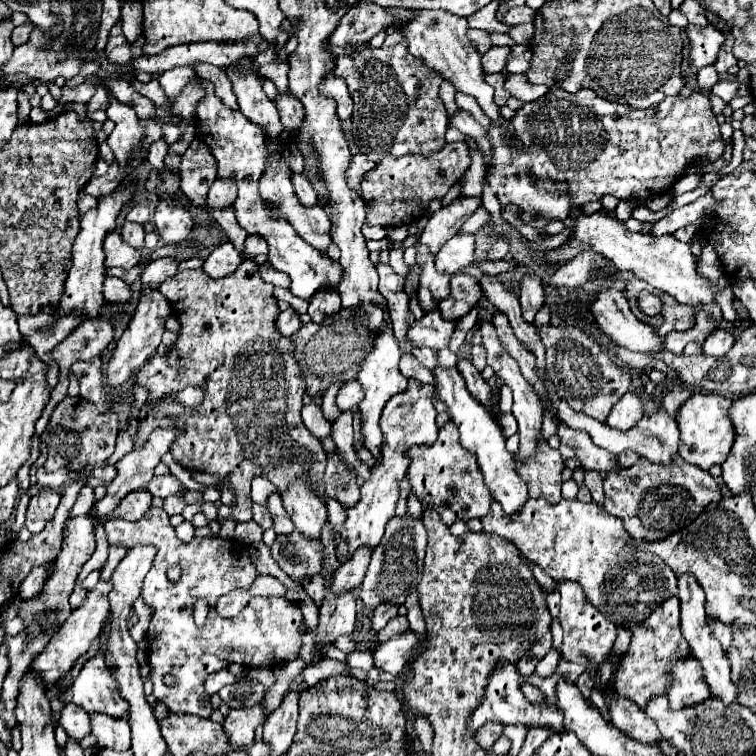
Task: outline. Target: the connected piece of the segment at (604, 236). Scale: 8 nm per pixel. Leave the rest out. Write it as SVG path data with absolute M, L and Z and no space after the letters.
M572 205L570 217L576 221L574 227L574 239L588 245L592 251L608 259L614 267L620 271L632 271L638 279L650 283L654 289L660 289L668 295L672 295L678 303L686 305L704 305L714 303L714 295L728 287L730 279L722 275L716 283L708 281L706 277L698 275L696 271L696 257L690 253L690 245L678 241L674 235L662 235L662 237L650 237L644 233L632 233L626 229L622 221L616 217L610 217L606 211L596 211L592 215L584 213L580 205Z

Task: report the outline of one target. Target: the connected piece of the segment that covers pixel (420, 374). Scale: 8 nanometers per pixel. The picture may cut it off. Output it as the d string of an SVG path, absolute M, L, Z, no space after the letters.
M404 355L400 359L400 373L404 377L408 377L408 379L412 377L418 381L422 381L422 383L434 383L432 371L426 369L422 363L418 363L414 355Z

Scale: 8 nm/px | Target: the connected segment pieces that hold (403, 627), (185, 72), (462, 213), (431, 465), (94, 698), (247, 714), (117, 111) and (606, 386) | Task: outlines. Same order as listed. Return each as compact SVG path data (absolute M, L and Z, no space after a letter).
M396 615L380 633L378 633L378 639L380 641L388 641L390 637L394 637L394 635L402 635L402 633L406 633L410 629L410 625L408 625L408 619L406 617L402 617L402 615Z
M178 67L174 71L166 71L166 75L158 77L158 83L162 85L164 93L170 95L178 95L178 91L182 91L182 87L186 83L190 83L190 79L194 79L196 73L190 67Z
M460 195L458 199L454 199L448 207L442 207L438 209L428 225L426 225L426 231L422 233L420 237L420 243L422 245L428 245L432 253L436 253L448 239L452 239L462 223L482 205L482 199L480 195L474 195L474 197L464 197Z
M446 423L440 429L438 441L430 447L420 445L410 449L410 469L408 479L412 485L412 491L418 495L418 499L426 505L436 505L442 521L450 526L456 519L467 522L474 517L484 517L490 511L490 491L484 485L482 471L476 463L476 455L466 451L458 441L458 429L454 423Z
M103 653L86 661L80 675L74 677L68 687L66 699L82 707L88 715L104 713L114 719L126 719L130 711L130 705L120 695L118 683L106 665Z
M262 707L231 709L224 719L224 733L228 735L230 747L244 749L254 743L254 731L266 721Z
M110 95L110 107L106 115L108 119L116 121L116 127L108 137L108 145L114 151L118 163L126 167L126 163L130 163L134 155L140 155L138 139L142 137L142 125L138 123L136 111L126 103L116 101L112 95Z
M544 327L540 339L546 345L548 379L558 387L560 397L566 399L572 409L606 423L606 415L630 387L628 371L618 369L610 353L602 351L602 347L580 327Z

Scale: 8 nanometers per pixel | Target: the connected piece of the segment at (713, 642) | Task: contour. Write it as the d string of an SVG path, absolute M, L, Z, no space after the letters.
M692 575L678 577L678 597L680 597L680 629L682 629L682 635L686 637L688 645L690 645L692 657L696 657L702 665L702 677L710 689L710 695L720 699L726 705L734 703L738 691L730 679L728 657L726 657L726 651L722 651L722 645L718 643L718 639L714 639L714 635L706 623L704 591L702 591L702 587L698 587L698 581Z

